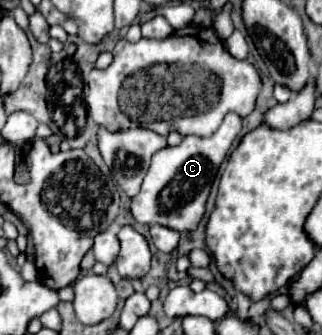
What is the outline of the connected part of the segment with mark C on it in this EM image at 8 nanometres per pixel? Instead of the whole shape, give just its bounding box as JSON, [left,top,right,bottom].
[131,117,241,231]

